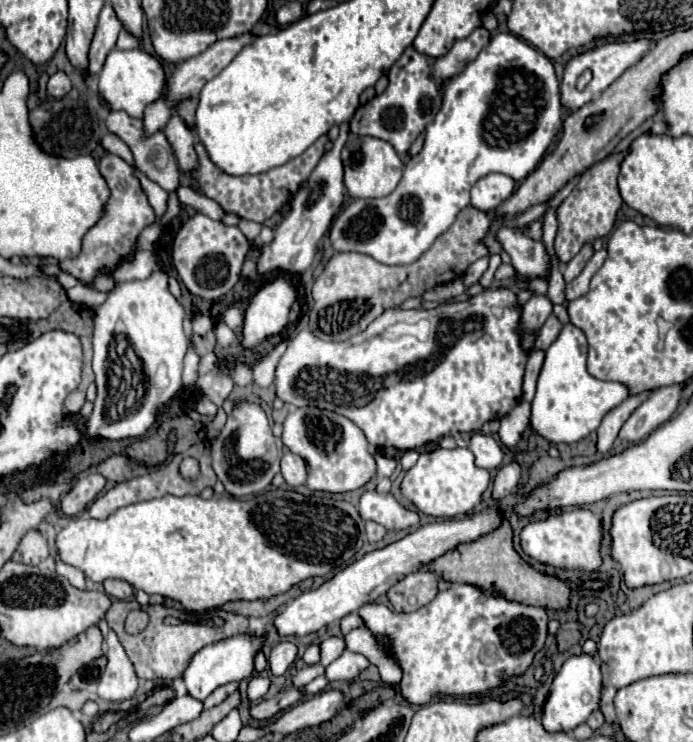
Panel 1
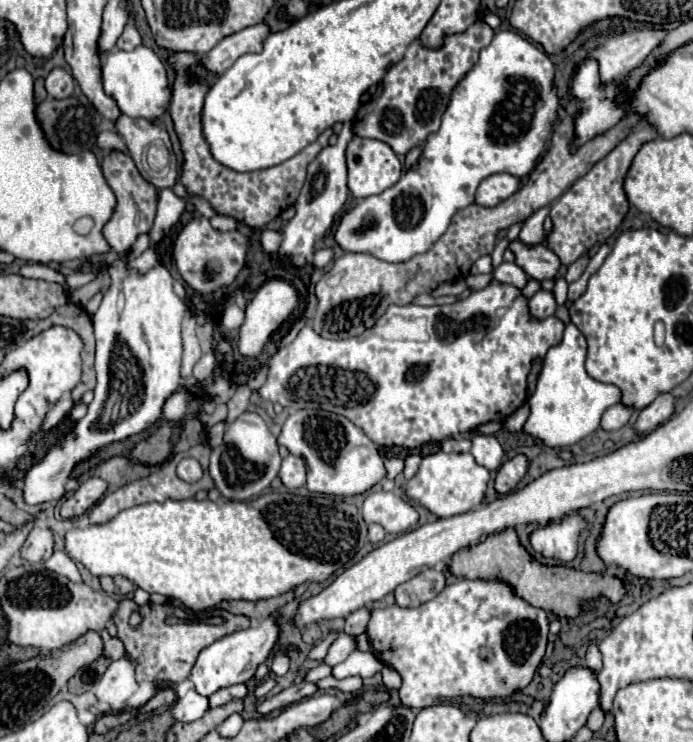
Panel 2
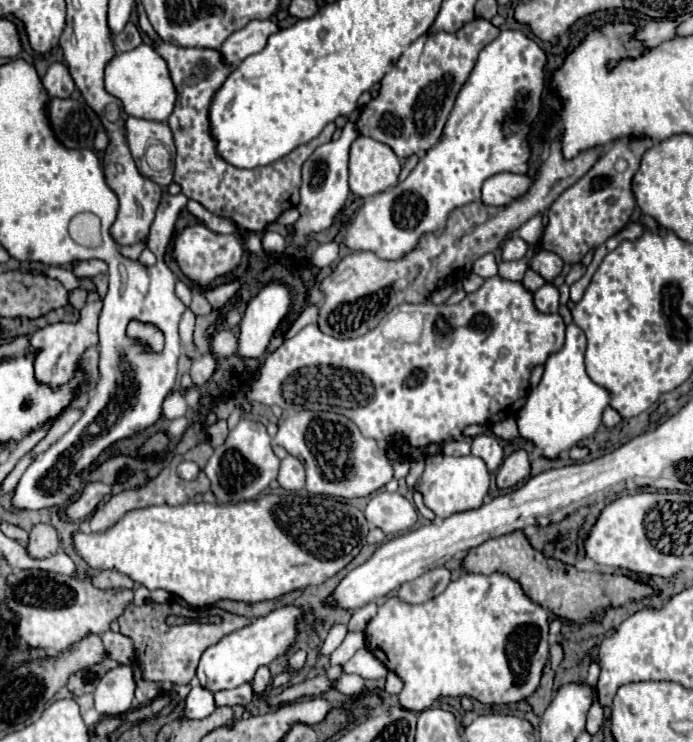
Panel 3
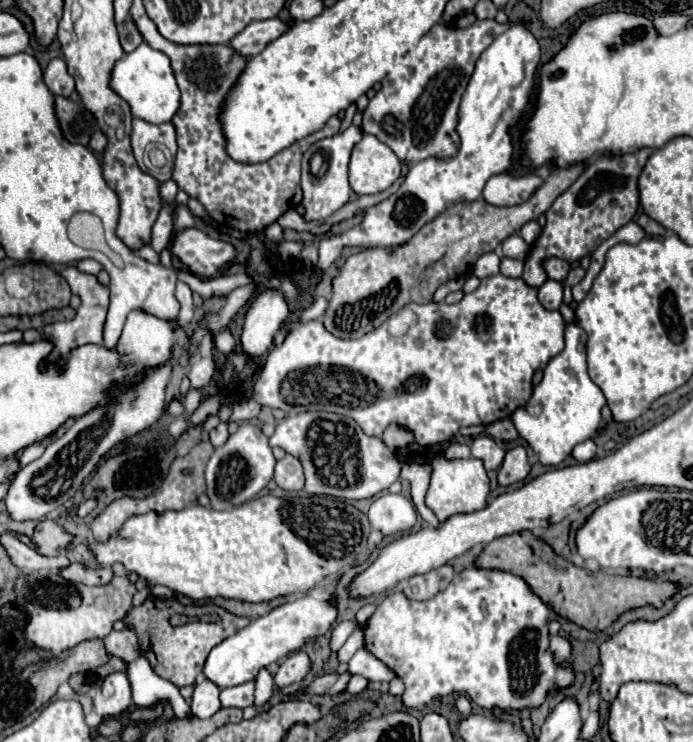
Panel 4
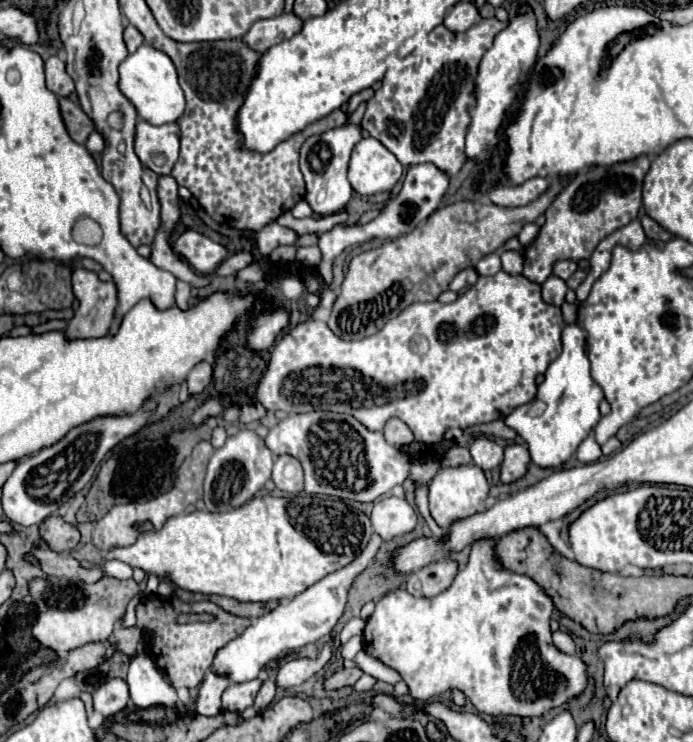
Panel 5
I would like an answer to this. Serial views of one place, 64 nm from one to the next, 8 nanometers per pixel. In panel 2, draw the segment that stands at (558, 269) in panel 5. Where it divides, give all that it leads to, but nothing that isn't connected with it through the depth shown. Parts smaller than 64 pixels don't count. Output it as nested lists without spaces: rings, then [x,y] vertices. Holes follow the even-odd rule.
[[[516,240],[510,244],[510,248],[516,254],[516,264],[522,266],[530,278],[546,280],[546,278],[554,278],[558,274],[560,258],[544,244],[536,244],[536,246],[528,248],[526,244]]]

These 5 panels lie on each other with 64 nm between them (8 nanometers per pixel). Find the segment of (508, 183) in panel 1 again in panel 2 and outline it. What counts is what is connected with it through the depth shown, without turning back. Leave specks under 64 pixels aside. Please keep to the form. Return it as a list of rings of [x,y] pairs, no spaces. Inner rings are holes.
[[[492,174],[484,178],[476,190],[476,202],[480,206],[496,206],[516,194],[522,186],[522,180],[512,174]]]

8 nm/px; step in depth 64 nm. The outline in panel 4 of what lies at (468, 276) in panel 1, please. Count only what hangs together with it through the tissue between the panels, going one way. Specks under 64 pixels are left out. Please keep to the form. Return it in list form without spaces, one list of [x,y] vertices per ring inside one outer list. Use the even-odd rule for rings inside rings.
[[[488,252],[484,256],[478,258],[478,262],[474,264],[474,276],[478,278],[488,278],[500,272],[500,258],[496,252]]]

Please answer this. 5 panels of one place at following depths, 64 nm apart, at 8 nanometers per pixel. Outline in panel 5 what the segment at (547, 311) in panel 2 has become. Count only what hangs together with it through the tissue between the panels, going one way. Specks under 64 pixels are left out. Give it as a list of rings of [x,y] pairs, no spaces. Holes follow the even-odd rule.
[[[550,276],[544,284],[542,284],[542,298],[548,302],[548,304],[554,304],[554,306],[560,306],[564,302],[564,296],[566,296],[566,282],[560,280],[558,276]]]

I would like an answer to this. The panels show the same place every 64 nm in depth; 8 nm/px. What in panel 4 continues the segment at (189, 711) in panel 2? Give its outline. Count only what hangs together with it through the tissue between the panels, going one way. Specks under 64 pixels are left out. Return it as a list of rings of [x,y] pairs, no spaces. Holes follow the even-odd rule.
[[[200,676],[196,680],[196,688],[194,688],[194,696],[192,696],[192,714],[198,718],[210,718],[220,710],[220,688],[216,688],[216,684],[212,684],[212,680],[204,680],[204,676]]]

